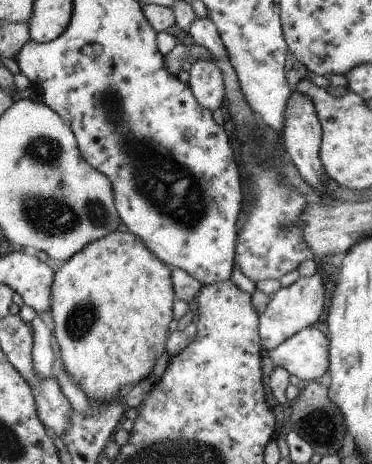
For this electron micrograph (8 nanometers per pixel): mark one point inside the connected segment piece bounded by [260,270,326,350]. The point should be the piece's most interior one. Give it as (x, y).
(293, 308)

